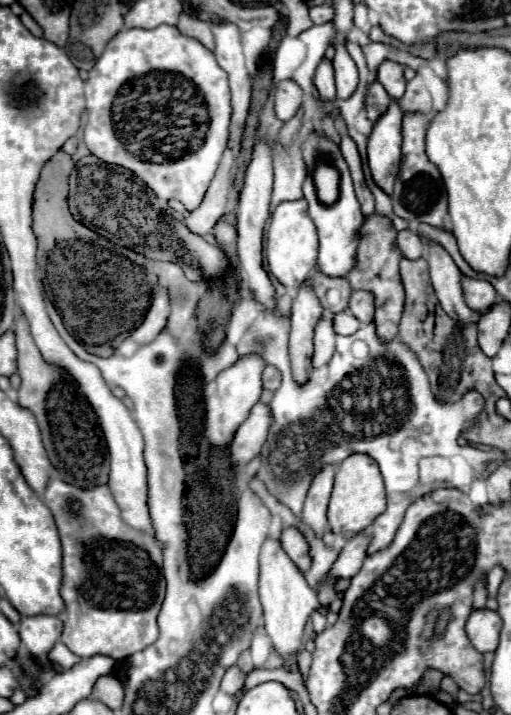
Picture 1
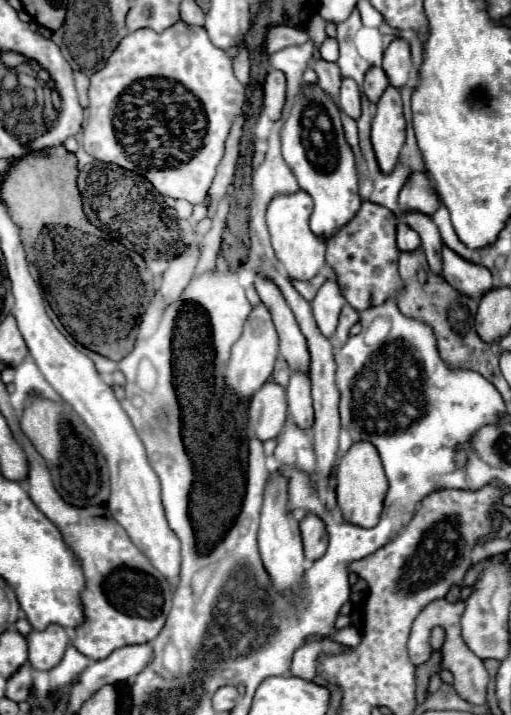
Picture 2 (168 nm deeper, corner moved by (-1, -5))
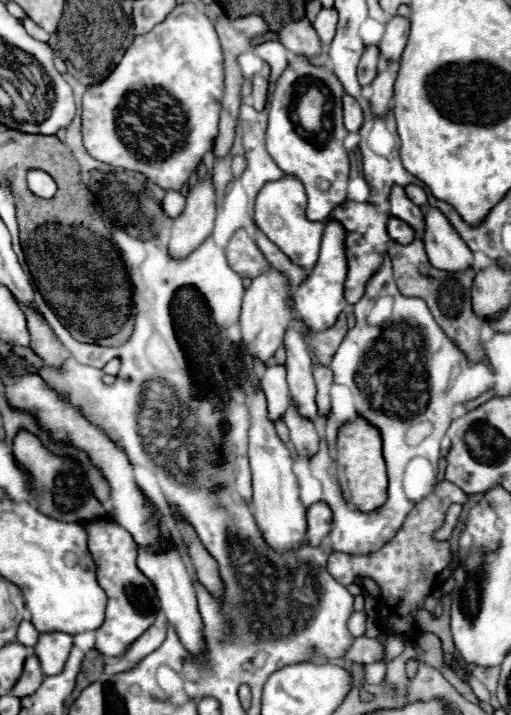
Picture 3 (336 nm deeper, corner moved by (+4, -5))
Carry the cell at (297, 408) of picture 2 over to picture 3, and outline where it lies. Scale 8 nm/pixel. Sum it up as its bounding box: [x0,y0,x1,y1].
[283,404,319,458]

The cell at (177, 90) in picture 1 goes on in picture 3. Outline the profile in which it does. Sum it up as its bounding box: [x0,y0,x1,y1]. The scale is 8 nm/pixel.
[81,4,223,192]

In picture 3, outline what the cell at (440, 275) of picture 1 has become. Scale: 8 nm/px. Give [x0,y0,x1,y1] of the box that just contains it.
[389,186,425,236]

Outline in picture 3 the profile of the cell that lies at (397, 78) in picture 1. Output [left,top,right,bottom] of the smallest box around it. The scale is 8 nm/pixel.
[379,16,409,62]

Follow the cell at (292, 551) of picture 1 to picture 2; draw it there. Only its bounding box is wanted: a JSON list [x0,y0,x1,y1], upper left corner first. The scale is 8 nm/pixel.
[300,514,328,560]

